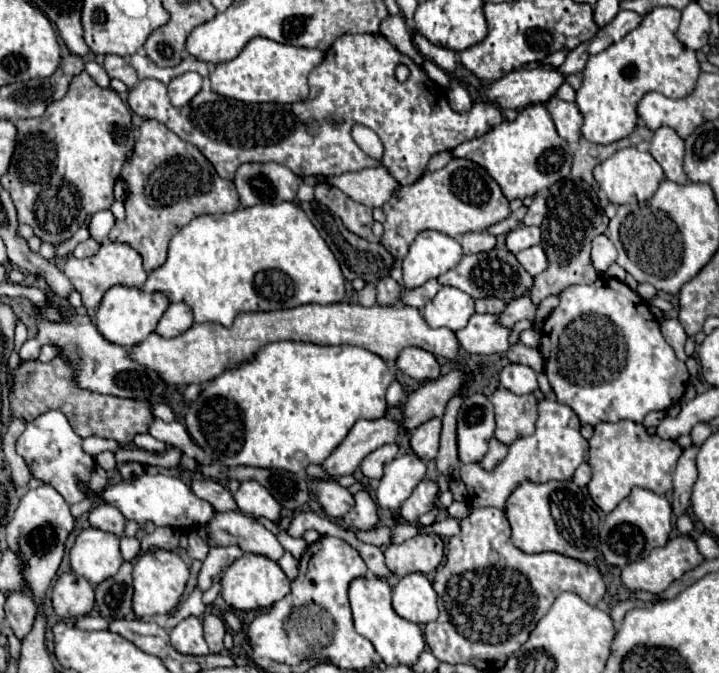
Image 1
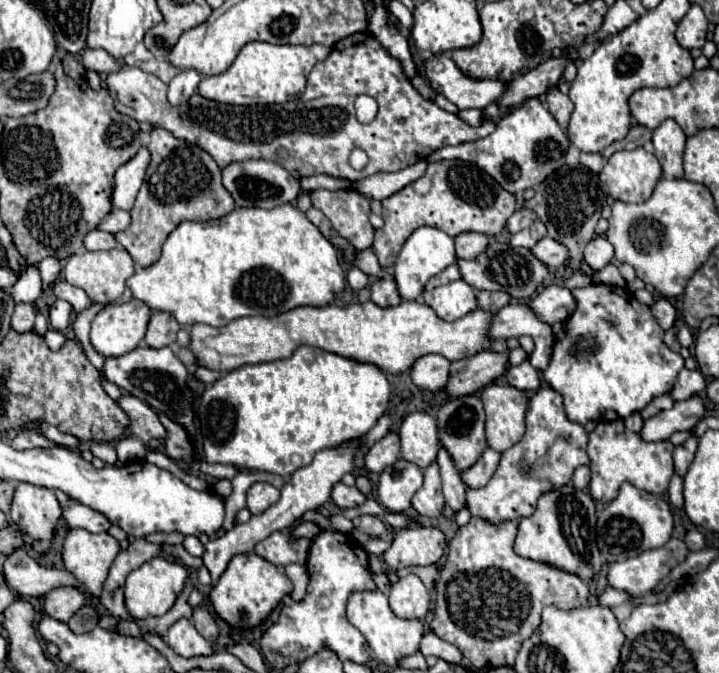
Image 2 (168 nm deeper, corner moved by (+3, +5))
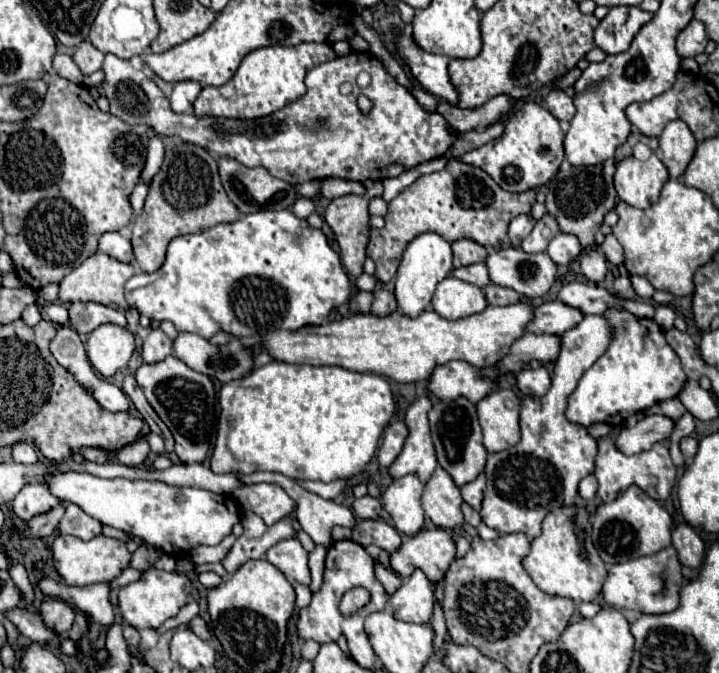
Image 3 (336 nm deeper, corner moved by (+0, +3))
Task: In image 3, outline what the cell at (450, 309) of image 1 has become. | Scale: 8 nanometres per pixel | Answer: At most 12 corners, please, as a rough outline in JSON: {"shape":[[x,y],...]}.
{"shape":[[447,277],[431,305],[445,319],[481,313],[479,287]]}

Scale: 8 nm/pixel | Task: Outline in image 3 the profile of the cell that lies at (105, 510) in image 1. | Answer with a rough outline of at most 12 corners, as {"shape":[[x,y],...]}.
{"shape":[[67,503],[59,533],[83,541],[101,535],[101,523]]}

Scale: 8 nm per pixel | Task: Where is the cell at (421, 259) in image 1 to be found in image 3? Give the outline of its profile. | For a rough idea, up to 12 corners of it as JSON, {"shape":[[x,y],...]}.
{"shape":[[417,235],[395,275],[399,311],[417,317],[453,271],[451,243]]}

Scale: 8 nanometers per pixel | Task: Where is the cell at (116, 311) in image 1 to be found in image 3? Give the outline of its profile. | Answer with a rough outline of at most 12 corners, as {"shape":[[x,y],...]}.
{"shape":[[113,323],[87,339],[87,357],[105,377],[127,367],[135,335]]}

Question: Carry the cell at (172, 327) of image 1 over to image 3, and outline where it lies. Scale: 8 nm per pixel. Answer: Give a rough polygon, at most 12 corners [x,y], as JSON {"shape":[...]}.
{"shape":[[151,329],[143,341],[143,361],[157,363],[173,353],[173,339]]}

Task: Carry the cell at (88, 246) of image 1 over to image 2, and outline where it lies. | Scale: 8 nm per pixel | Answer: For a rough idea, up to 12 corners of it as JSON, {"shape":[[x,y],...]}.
{"shape":[[94,229],[84,237],[88,251],[116,249],[112,233]]}

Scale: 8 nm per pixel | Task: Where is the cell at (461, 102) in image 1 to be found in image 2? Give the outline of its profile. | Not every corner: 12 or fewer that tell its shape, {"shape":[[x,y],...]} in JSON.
{"shape":[[464,109],[458,117],[472,127],[482,123],[482,113],[478,109]]}

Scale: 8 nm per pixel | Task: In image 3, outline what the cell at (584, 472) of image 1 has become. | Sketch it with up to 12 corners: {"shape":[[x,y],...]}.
{"shape":[[595,475],[583,477],[579,483],[579,495],[593,499],[597,493]]}

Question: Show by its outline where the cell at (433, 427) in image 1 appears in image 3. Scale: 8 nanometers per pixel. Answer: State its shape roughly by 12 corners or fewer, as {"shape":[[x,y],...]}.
{"shape":[[431,399],[405,413],[409,437],[389,467],[391,477],[417,475],[437,467],[427,413]]}

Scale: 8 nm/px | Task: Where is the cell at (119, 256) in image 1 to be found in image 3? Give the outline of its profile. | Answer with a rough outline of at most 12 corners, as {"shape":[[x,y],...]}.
{"shape":[[101,251],[59,285],[63,303],[95,301],[127,309],[131,263]]}

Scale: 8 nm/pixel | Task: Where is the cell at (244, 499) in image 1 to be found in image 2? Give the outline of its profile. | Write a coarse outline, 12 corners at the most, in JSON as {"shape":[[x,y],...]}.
{"shape":[[254,483],[246,493],[252,515],[262,515],[280,499],[270,483]]}

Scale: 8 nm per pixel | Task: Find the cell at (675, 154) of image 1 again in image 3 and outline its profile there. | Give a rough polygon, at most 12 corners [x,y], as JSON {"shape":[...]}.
{"shape":[[671,121],[659,137],[669,179],[679,179],[697,147],[683,121]]}

